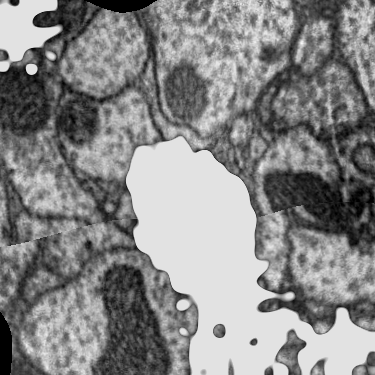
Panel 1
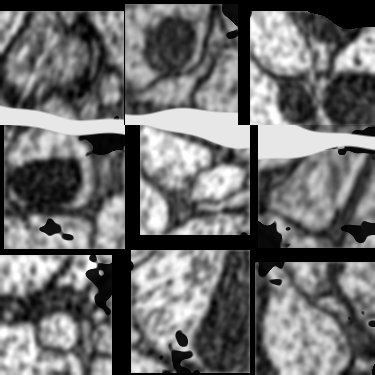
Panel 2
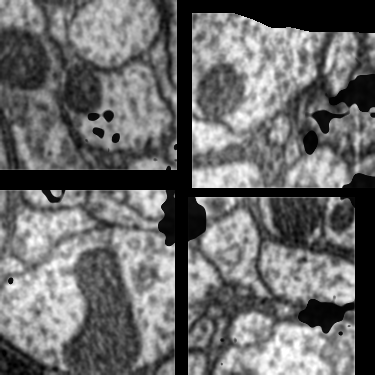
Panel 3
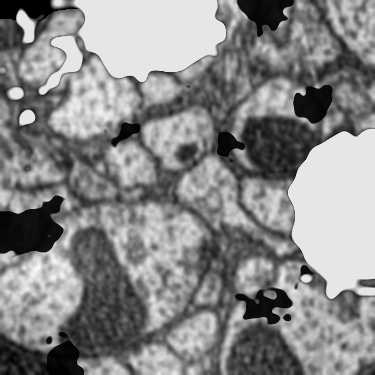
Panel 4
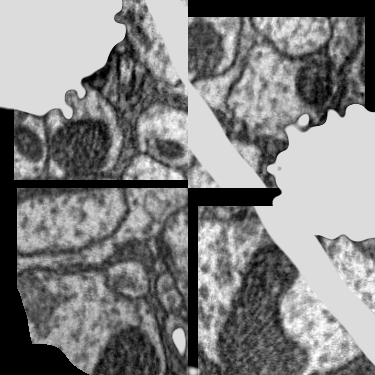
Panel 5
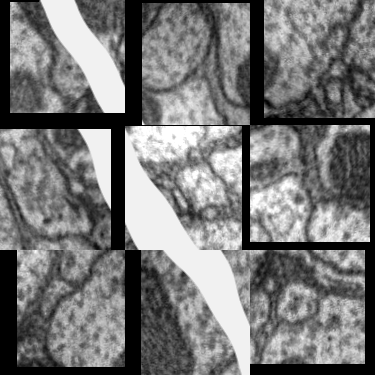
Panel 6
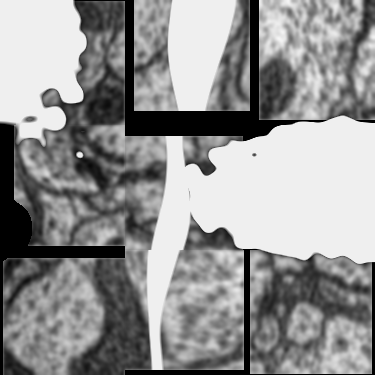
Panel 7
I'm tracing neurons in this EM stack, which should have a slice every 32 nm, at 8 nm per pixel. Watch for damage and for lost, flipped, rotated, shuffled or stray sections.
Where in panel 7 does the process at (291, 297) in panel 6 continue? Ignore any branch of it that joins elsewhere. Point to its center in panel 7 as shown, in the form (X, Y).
(304, 324)

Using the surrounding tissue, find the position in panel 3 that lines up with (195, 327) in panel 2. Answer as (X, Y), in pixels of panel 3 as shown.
(141, 333)

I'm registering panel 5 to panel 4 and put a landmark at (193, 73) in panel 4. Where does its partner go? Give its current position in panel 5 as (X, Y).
(165, 75)

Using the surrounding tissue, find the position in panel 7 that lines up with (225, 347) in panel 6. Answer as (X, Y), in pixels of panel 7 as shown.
(224, 342)

